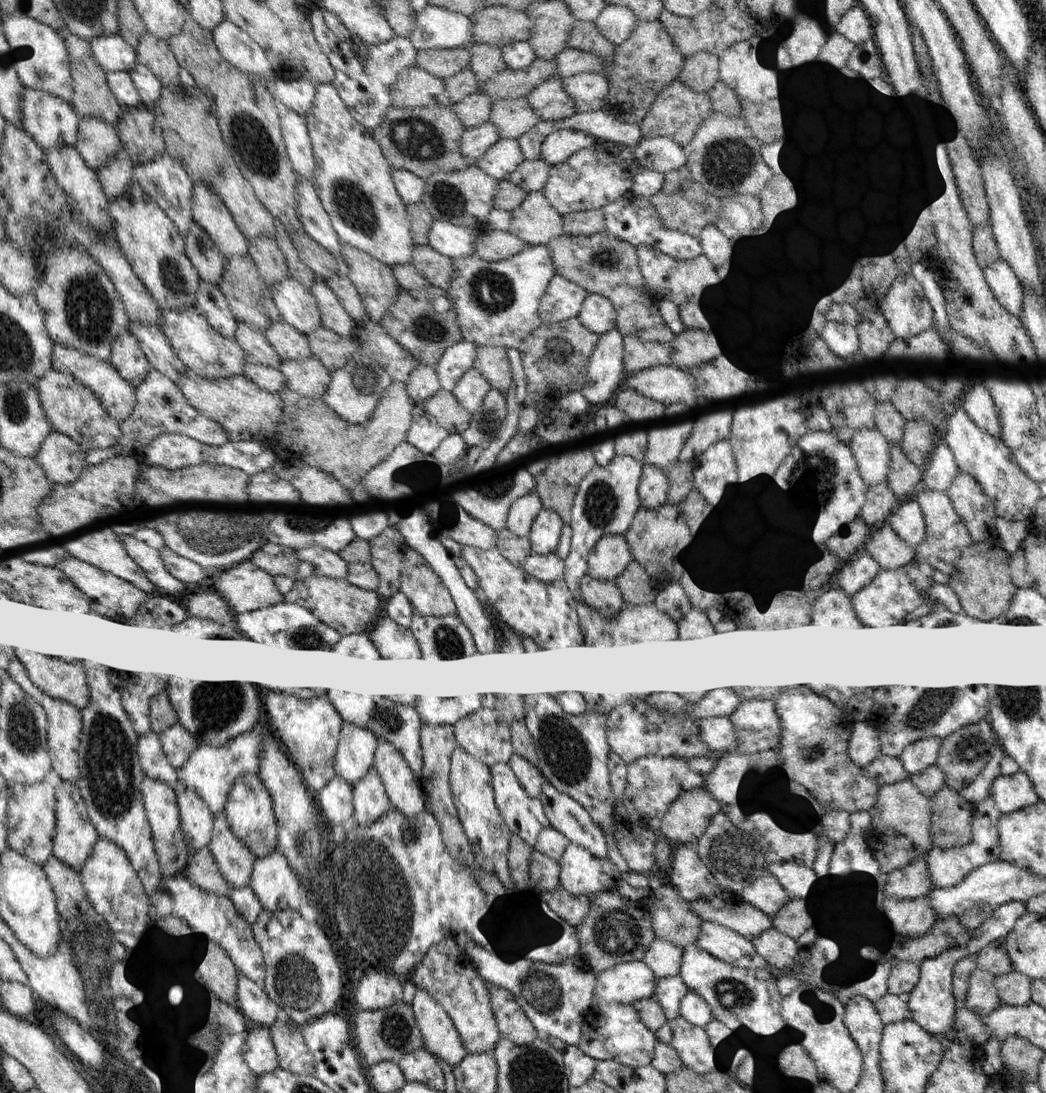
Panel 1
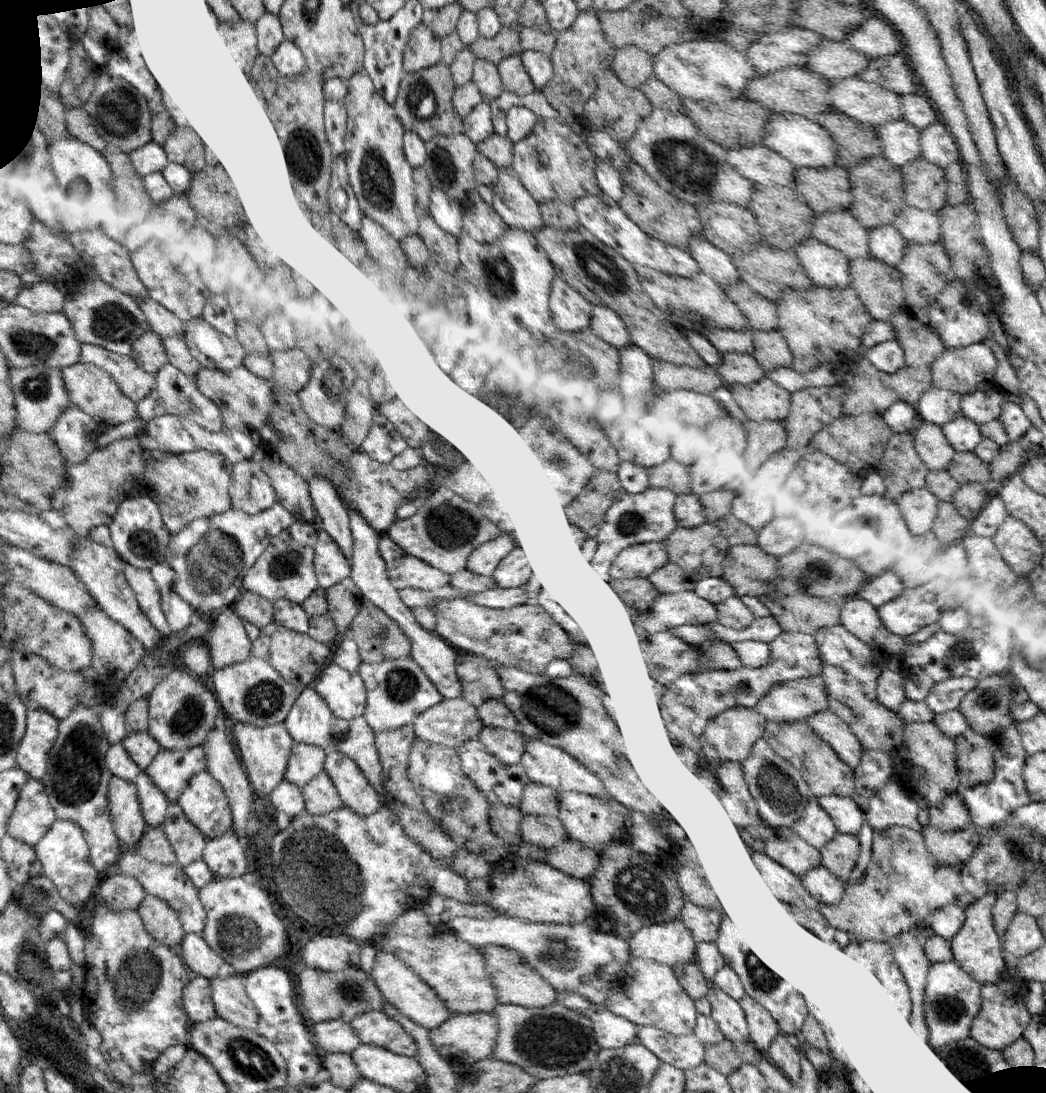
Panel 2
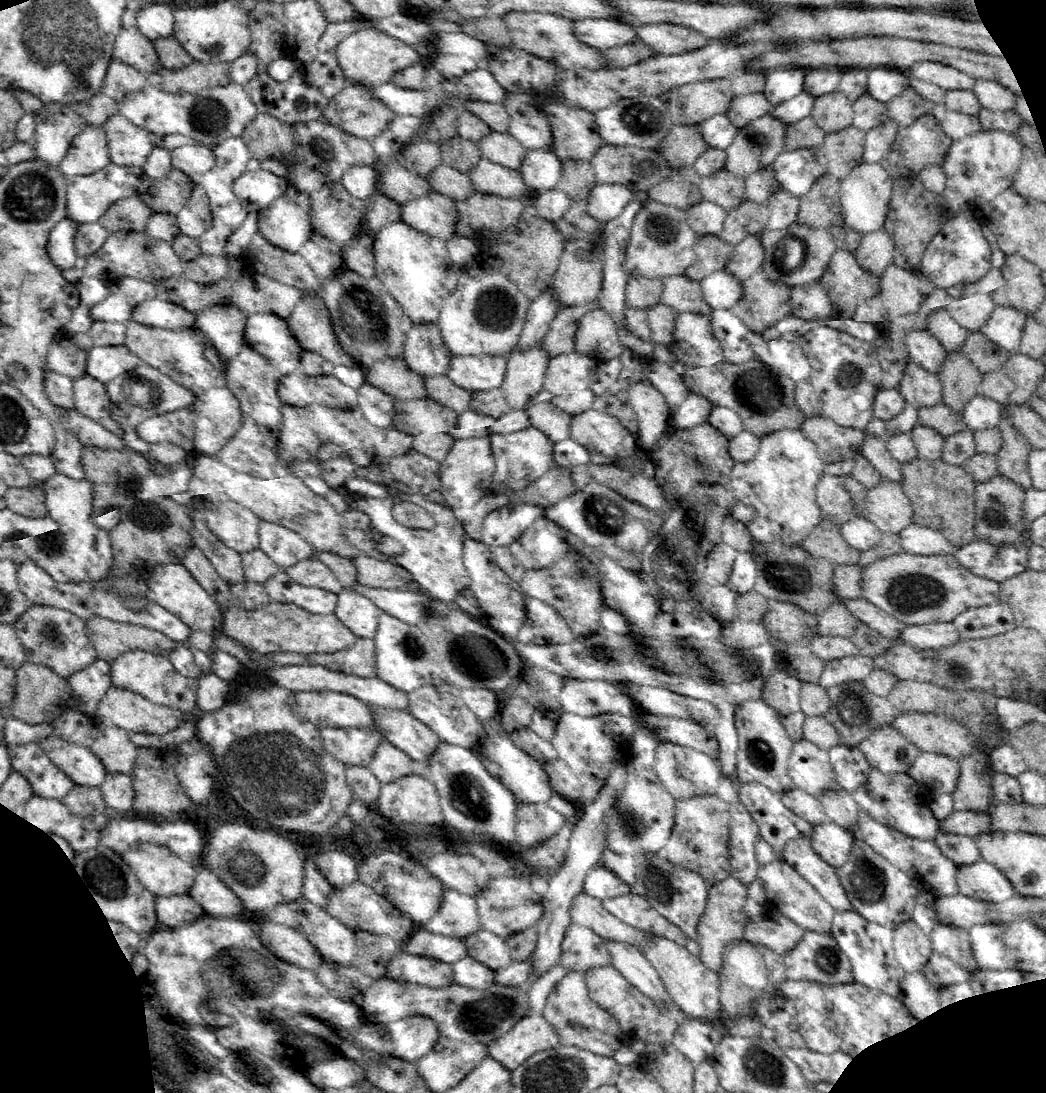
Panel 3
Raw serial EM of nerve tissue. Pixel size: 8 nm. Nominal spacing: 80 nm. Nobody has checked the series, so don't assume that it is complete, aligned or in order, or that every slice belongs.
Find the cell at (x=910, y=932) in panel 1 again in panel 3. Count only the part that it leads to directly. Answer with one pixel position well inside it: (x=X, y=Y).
(x=59, y=248)

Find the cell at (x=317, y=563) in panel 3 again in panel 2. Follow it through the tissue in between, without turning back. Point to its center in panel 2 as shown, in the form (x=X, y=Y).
(x=506, y=746)

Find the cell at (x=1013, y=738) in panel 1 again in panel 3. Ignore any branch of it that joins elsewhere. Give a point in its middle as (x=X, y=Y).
(x=211, y=116)

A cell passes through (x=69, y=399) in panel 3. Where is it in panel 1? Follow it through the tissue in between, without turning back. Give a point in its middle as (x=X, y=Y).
(x=777, y=949)

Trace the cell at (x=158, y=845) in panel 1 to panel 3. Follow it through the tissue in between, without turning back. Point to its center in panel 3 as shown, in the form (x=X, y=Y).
(x=419, y=970)

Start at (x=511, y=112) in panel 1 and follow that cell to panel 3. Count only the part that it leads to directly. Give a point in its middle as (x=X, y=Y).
(x=947, y=423)

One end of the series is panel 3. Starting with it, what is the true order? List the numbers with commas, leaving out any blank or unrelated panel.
3, 2, 1

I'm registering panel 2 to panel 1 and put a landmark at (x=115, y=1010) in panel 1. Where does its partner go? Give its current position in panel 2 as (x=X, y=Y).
(x=46, y=957)

